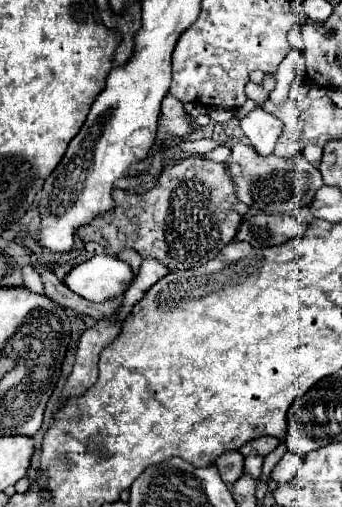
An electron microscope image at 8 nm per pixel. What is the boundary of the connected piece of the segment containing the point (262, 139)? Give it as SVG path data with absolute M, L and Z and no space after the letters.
M255 106L255 110L241 120L241 128L249 138L251 146L259 150L259 154L273 154L283 122L279 122L279 118L275 118L273 114L265 112L265 108Z

